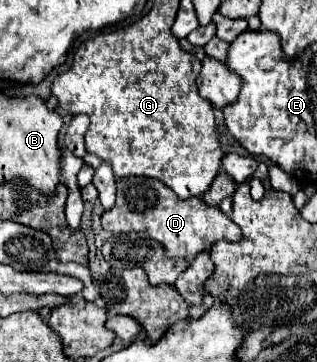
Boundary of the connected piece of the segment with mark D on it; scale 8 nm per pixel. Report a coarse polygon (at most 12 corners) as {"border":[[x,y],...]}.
{"border":[[117,179],[111,233],[145,231],[191,261],[241,229],[201,197]]}

